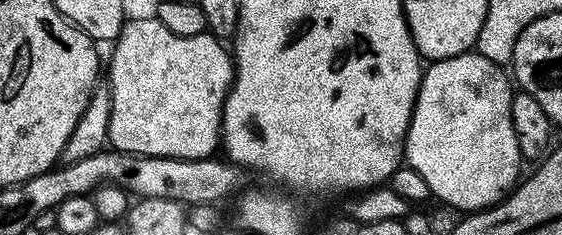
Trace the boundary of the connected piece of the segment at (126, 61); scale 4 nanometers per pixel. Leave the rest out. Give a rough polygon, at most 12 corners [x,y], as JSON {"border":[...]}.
{"border":[[126,20],[108,144],[214,156],[233,59],[209,31]]}

